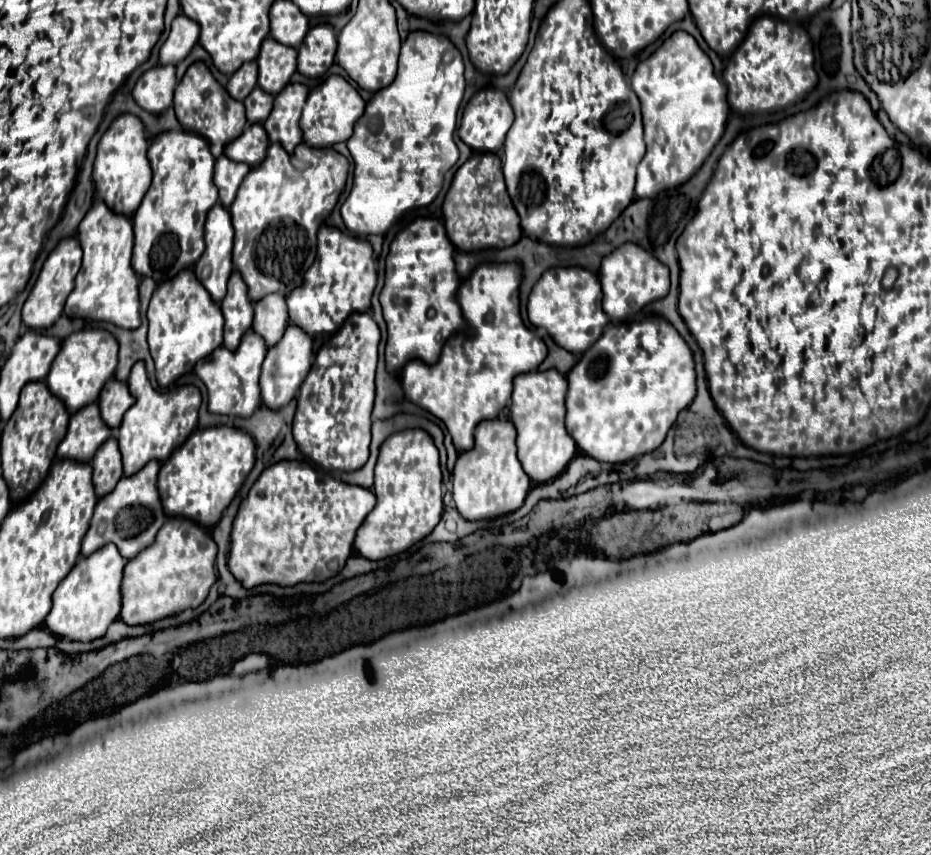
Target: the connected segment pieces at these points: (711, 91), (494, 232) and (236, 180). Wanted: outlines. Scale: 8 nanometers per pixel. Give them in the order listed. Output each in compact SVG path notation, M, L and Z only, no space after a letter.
M679 30L637 66L631 88L641 100L647 142L647 154L637 168L635 194L651 198L661 190L685 184L711 154L723 136L729 114L727 86L713 74L713 64L695 38Z
M475 152L457 172L443 202L449 240L457 250L473 252L485 248L507 248L521 238L519 216L505 188L501 160L491 152Z
M219 156L215 160L215 174L213 174L213 184L219 190L219 200L225 208L229 208L235 200L237 188L241 184L241 180L247 176L249 172L249 164L239 164L229 160L227 156Z

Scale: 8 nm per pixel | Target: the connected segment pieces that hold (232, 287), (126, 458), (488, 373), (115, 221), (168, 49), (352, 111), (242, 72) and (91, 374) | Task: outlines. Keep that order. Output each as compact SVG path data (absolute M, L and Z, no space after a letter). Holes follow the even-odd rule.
M235 270L229 278L229 292L221 302L225 316L225 348L231 352L239 346L241 336L251 328L253 322L253 302L247 296L247 286L243 284L241 274Z
M137 362L127 380L131 396L135 396L135 404L125 412L123 422L119 426L119 450L122 455L125 476L133 476L143 468L149 460L165 462L183 440L197 428L197 410L201 406L201 394L195 386L183 386L172 390L169 394L159 394L149 384L145 364Z
M519 264L479 266L461 284L457 294L467 330L459 330L455 336L463 338L455 342L447 340L437 364L427 366L421 360L411 360L401 372L405 396L443 420L459 452L473 448L473 432L481 420L493 420L505 408L513 392L513 378L535 370L547 356L547 346L543 340L527 330L521 320L519 282ZM469 348L483 354L483 366L477 370L471 368L471 362L467 360Z
M97 200L79 224L79 244L83 248L83 266L75 278L75 288L67 298L65 314L71 318L91 318L111 322L119 328L135 330L141 324L139 316L139 278L131 268L133 224L127 216L111 212Z
M179 14L173 20L169 38L161 46L161 52L159 52L161 64L177 64L177 62L181 62L191 52L191 48L195 46L197 40L199 40L199 24L195 24L185 14Z
M329 76L323 84L309 92L307 104L301 116L301 130L303 142L313 148L327 148L337 142L347 142L353 134L353 124L361 118L365 110L365 102L359 92L341 76Z
M245 62L245 64L229 78L227 92L229 92L235 100L245 100L255 86L257 86L257 62Z
M79 330L75 334L71 334L69 338L63 340L61 352L59 356L53 360L51 372L47 376L47 386L51 388L51 392L55 392L55 396L59 396L59 400L63 400L63 404L67 404L67 412L75 414L79 408L97 402L99 392L103 388L103 384L113 376L115 366L117 366L117 340L107 332L107 330Z

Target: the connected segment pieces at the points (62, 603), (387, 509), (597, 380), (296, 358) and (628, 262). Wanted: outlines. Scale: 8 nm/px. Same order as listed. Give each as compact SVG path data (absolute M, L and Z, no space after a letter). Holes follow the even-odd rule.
M105 544L87 558L79 558L73 570L57 586L53 594L53 608L45 618L45 626L61 638L91 642L105 636L111 622L119 618L121 610L121 578L127 560L119 554L115 544Z
M425 430L395 432L381 444L373 492L377 506L357 530L353 544L363 558L383 560L395 556L433 532L443 512L443 492L439 454L433 438Z
M661 316L645 322L621 322L607 326L603 336L591 346L587 354L579 358L579 362L567 374L567 432L587 456L599 462L629 462L635 456L653 452L659 448L659 444L663 444L679 412L685 410L695 398L693 352L679 336L679 332L675 332L667 320L659 318ZM597 360L607 360L605 372L591 372L591 366Z
M287 326L283 338L279 344L275 344L273 348L269 348L267 358L261 366L261 396L263 396L263 406L267 406L269 410L281 410L283 406L287 406L299 386L303 384L307 372L311 370L311 356L313 356L313 342L311 338L299 328L299 326Z
M631 242L619 246L609 256L603 258L599 278L603 286L603 310L613 320L625 320L637 314L649 302L655 302L667 296L667 288L669 288L667 266Z

